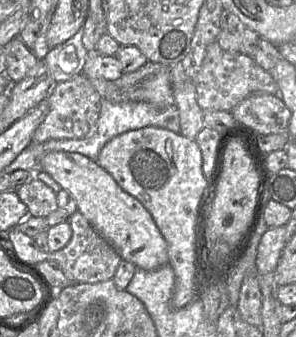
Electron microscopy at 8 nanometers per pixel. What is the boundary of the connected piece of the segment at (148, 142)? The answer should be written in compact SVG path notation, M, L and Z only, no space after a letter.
M148 126L130 130L111 139L100 151L96 163L105 169L127 193L137 198L150 212L167 243L169 264L175 273L172 307L181 309L198 299L194 287L194 220L196 206L206 186L201 149L194 139L181 133Z

